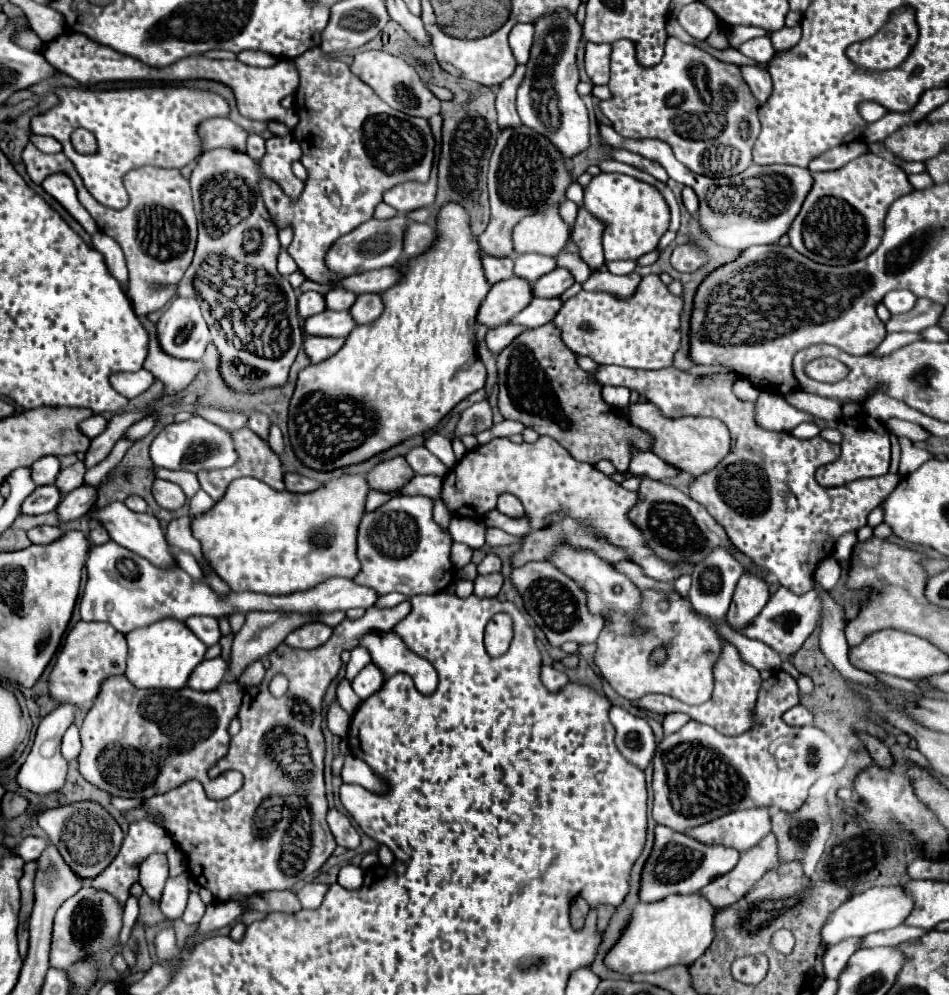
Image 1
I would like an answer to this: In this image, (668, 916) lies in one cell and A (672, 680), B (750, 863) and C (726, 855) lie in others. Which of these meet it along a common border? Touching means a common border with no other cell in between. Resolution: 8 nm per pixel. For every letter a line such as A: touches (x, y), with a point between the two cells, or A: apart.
A: apart
B: touches (707, 900)
C: touches (669, 895)

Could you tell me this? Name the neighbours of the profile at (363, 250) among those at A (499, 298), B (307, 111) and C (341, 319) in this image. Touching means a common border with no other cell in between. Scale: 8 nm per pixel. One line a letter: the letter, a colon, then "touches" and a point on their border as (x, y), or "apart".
A: apart
B: touches (335, 241)
C: apart

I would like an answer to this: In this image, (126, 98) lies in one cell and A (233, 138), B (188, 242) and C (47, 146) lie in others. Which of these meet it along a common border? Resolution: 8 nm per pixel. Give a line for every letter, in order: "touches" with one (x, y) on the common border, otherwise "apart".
A: touches (205, 121)
B: touches (122, 181)
C: touches (51, 136)

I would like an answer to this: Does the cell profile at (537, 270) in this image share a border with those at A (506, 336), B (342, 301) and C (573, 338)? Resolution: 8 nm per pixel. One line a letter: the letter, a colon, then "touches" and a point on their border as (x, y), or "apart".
A: apart
B: apart
C: apart

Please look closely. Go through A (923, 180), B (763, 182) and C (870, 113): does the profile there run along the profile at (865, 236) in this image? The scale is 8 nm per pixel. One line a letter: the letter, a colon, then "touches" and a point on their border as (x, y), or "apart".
A: touches (910, 182)
B: touches (803, 201)
C: apart

